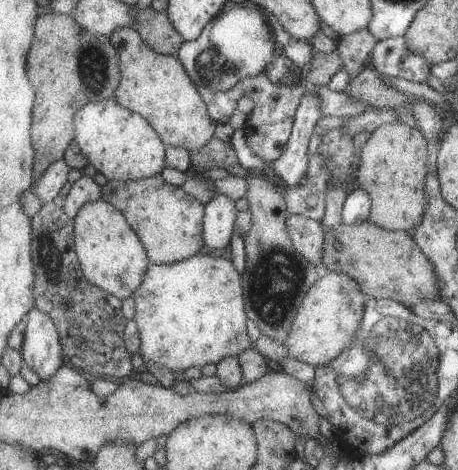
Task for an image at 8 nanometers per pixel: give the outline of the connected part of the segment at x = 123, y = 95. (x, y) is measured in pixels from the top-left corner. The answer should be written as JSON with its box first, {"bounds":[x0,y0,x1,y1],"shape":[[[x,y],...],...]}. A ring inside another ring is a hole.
{"bounds":[107,26,216,153],"shape":[[[131,26],[115,28],[107,37],[118,55],[120,78],[113,100],[143,117],[165,146],[184,147],[190,153],[205,145],[216,123],[207,115],[205,102],[178,58],[147,47]]]}

